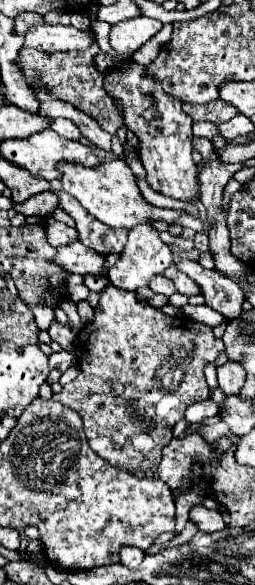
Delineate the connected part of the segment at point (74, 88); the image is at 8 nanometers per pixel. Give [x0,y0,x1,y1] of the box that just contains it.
[19,43,123,135]

